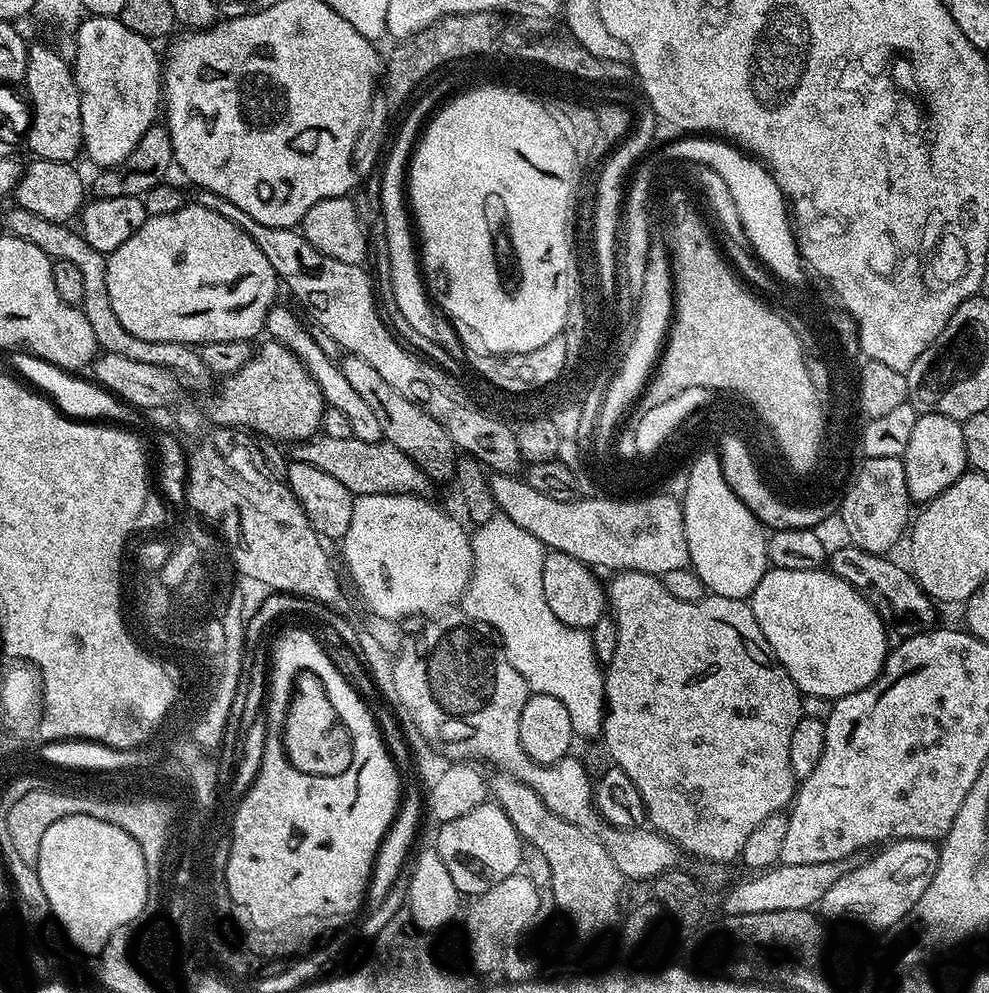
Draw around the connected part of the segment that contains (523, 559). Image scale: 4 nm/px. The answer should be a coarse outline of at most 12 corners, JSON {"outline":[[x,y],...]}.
{"outline":[[502,514],[471,533],[458,604],[516,632],[532,694],[578,728],[602,728],[591,635],[542,594],[544,545]]}

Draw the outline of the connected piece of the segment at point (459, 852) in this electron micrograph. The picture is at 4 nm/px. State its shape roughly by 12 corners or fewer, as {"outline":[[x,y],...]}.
{"outline":[[495,802],[439,825],[436,853],[478,897],[520,871],[524,844]]}

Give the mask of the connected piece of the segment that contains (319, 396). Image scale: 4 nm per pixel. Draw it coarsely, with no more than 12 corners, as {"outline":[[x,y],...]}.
{"outline":[[271,338],[219,381],[211,423],[309,440],[326,405]]}

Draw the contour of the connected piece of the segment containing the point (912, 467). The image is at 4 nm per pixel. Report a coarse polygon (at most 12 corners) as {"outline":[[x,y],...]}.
{"outline":[[920,414],[902,457],[909,501],[968,468],[962,423]]}

